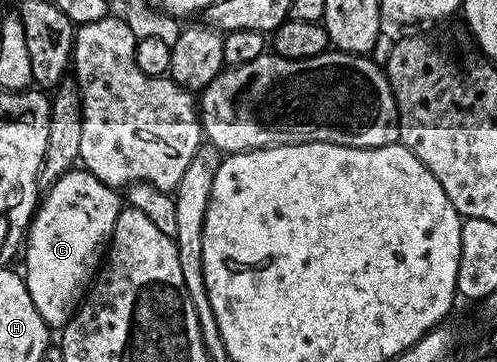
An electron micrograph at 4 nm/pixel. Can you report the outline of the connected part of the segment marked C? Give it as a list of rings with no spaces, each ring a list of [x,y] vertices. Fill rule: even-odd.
[[[73,170],[47,187],[28,226],[26,243],[22,248],[24,268],[22,275],[30,298],[50,326],[63,326],[72,319],[80,307],[98,269],[106,255],[109,239],[114,230],[114,222],[122,207],[117,189],[102,183],[94,174],[86,170]]]

